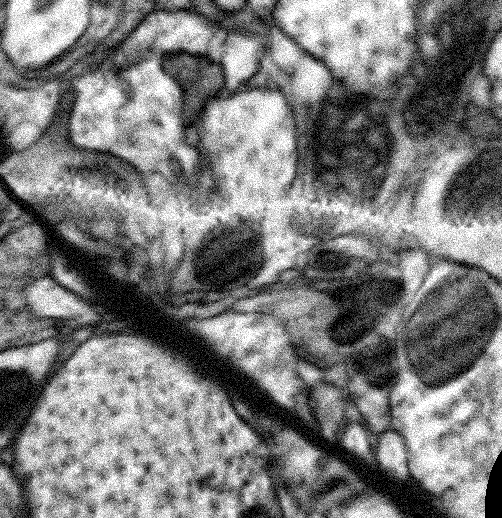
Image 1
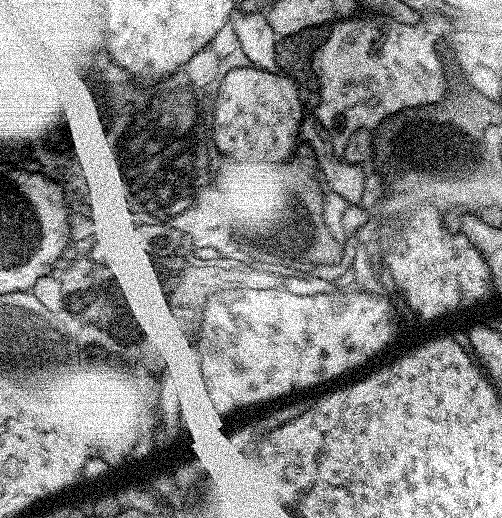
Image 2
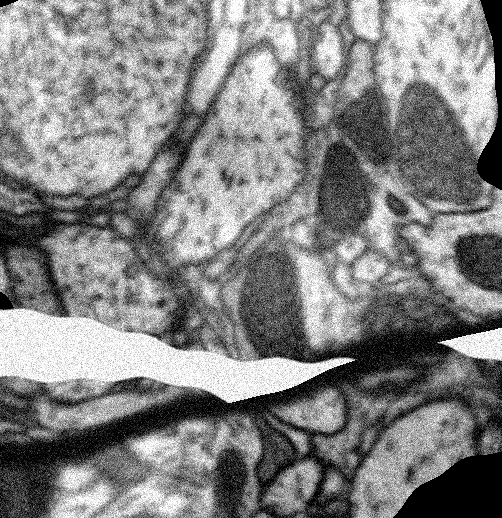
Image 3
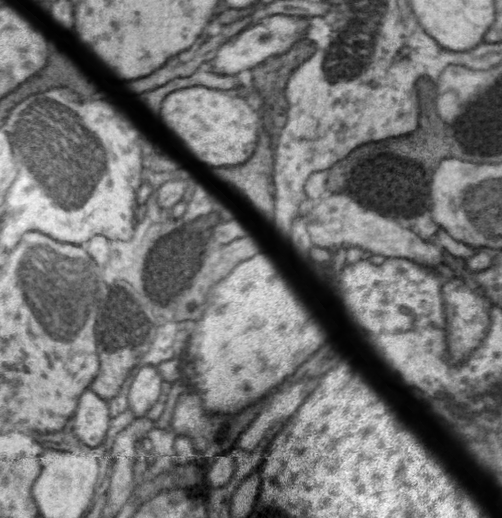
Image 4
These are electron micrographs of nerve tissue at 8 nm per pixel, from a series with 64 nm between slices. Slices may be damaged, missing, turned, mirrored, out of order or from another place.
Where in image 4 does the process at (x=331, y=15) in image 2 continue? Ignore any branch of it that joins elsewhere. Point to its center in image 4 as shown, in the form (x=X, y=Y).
(x=257, y=44)

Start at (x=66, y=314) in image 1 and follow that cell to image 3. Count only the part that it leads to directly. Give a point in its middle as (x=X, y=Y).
(x=31, y=281)

